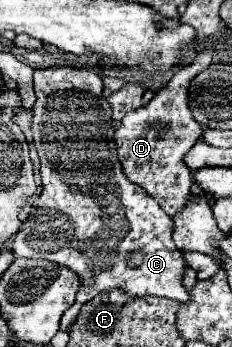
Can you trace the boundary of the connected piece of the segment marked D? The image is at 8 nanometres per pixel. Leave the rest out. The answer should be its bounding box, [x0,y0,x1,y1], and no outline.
[114,49,212,217]

